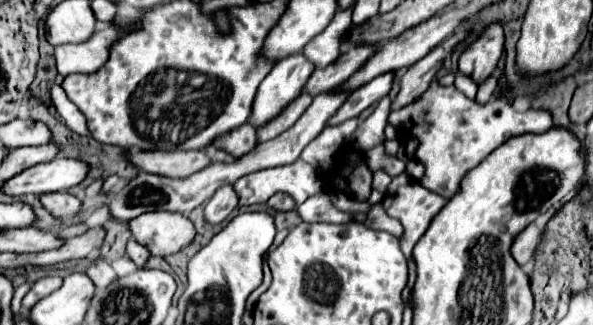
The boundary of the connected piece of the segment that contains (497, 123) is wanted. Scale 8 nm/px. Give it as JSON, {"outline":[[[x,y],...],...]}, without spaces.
{"outline":[[[432,84],[422,98],[412,104],[390,112],[388,122],[398,126],[404,134],[412,134],[420,140],[420,148],[416,158],[424,162],[426,174],[420,180],[422,186],[438,192],[440,196],[452,198],[460,178],[474,166],[478,166],[488,152],[494,152],[500,144],[504,144],[512,136],[520,136],[524,132],[540,134],[552,128],[554,116],[548,110],[526,110],[518,112],[506,100],[494,100],[484,106],[466,98],[454,86],[438,86]]]}

